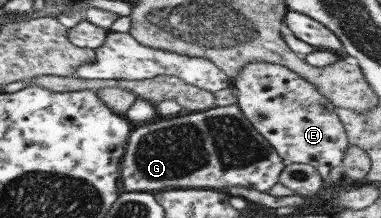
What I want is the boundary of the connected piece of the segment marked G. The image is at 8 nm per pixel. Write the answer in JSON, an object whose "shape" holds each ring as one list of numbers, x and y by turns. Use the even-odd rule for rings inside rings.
{"shape":[[236,105,214,106,210,109,189,112,188,115,161,118,143,125,135,125,127,150,122,158,120,184,127,192,156,192,173,189,225,190,228,186,247,186,259,192,269,192,277,182,287,163,271,144,255,131,255,127]]}

